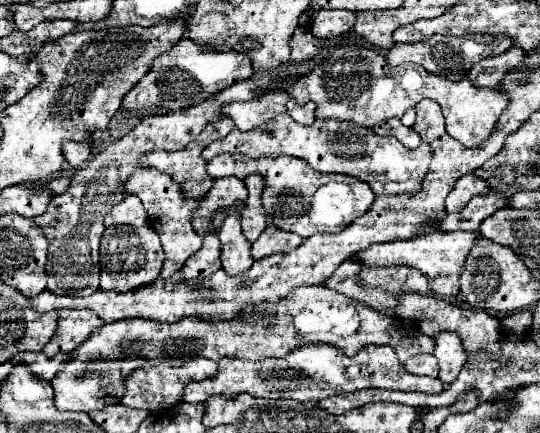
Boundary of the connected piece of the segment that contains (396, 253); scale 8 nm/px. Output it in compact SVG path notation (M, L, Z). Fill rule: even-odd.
M430 232L424 236L416 236L410 240L394 240L394 242L386 242L386 244L372 244L366 250L356 252L352 258L356 262L360 262L362 266L408 266L408 268L416 268L420 270L424 276L428 276L428 284L430 290L436 296L456 296L460 292L460 284L458 284L458 276L460 276L460 268L464 266L464 258L470 252L474 240L478 238L478 234L474 232Z

